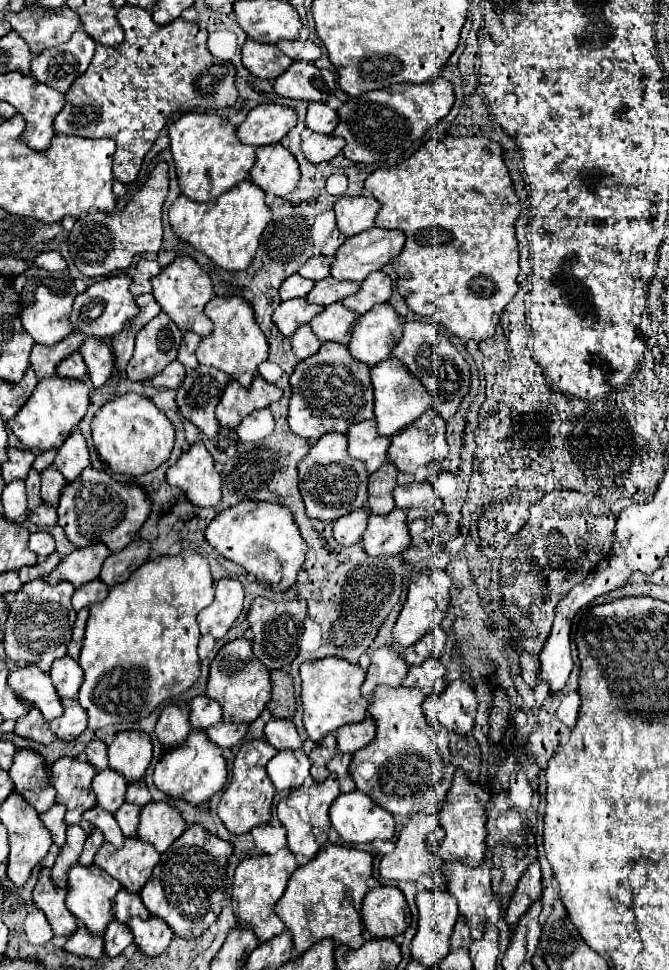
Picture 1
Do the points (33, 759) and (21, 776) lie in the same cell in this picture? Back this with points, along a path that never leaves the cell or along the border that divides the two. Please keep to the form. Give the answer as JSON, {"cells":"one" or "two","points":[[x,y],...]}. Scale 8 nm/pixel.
{"cells":"one","points":[[24,768]]}

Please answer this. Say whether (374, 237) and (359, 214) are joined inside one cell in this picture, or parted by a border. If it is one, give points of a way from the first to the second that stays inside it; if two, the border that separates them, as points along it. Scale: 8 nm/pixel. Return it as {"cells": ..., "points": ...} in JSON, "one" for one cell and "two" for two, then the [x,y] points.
{"cells":"two","points":[[347,237],[351,238],[352,236],[359,234],[360,232],[365,232],[366,230],[368,230],[368,228],[373,228],[375,225]]}

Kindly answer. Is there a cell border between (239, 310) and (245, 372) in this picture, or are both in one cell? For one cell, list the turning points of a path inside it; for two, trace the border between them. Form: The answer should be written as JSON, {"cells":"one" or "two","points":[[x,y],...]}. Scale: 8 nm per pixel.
{"cells":"one","points":[[250,339],[245,365]]}

